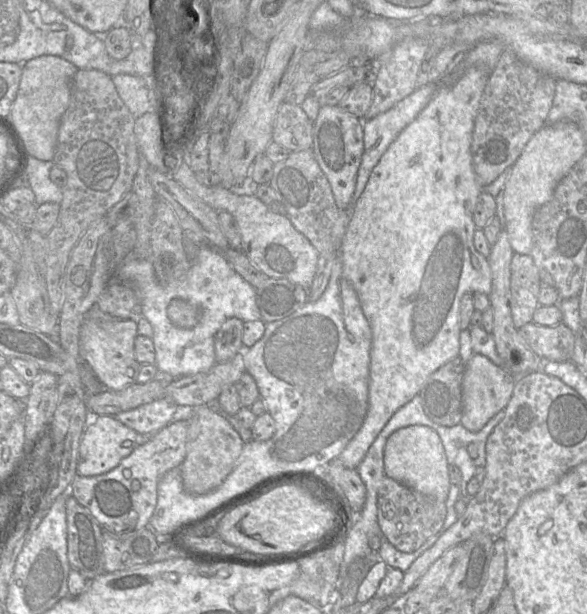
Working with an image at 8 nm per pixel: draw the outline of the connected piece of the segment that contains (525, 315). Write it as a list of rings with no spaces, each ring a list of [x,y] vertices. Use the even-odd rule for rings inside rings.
[[[514,253],[510,265],[509,307],[515,328],[531,323],[539,307],[540,270],[530,255]]]

